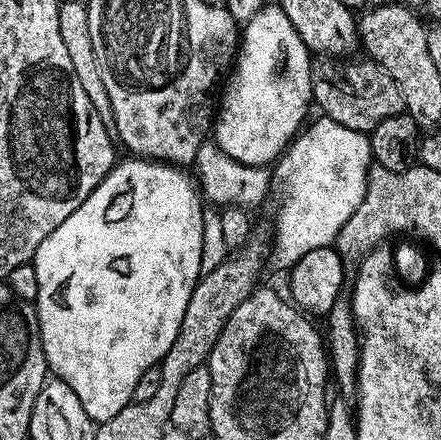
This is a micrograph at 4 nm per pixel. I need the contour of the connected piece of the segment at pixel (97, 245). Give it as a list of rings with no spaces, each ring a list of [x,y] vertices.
[[[127,156],[127,159],[116,161],[111,173],[89,192],[85,204],[69,216],[69,220],[57,224],[45,240],[41,240],[41,248],[37,248],[33,265],[37,272],[39,291],[34,300],[35,313],[39,316],[39,335],[45,352],[47,369],[58,381],[69,384],[73,392],[77,392],[77,400],[81,400],[81,408],[98,424],[109,420],[109,416],[117,416],[121,408],[129,405],[135,396],[137,380],[149,368],[158,366],[163,361],[165,352],[173,348],[173,340],[177,340],[177,328],[181,328],[181,316],[185,316],[185,304],[189,304],[189,296],[193,296],[193,288],[201,277],[202,224],[205,202],[201,197],[196,179],[186,169],[171,165],[170,162],[157,162],[150,158]]]

